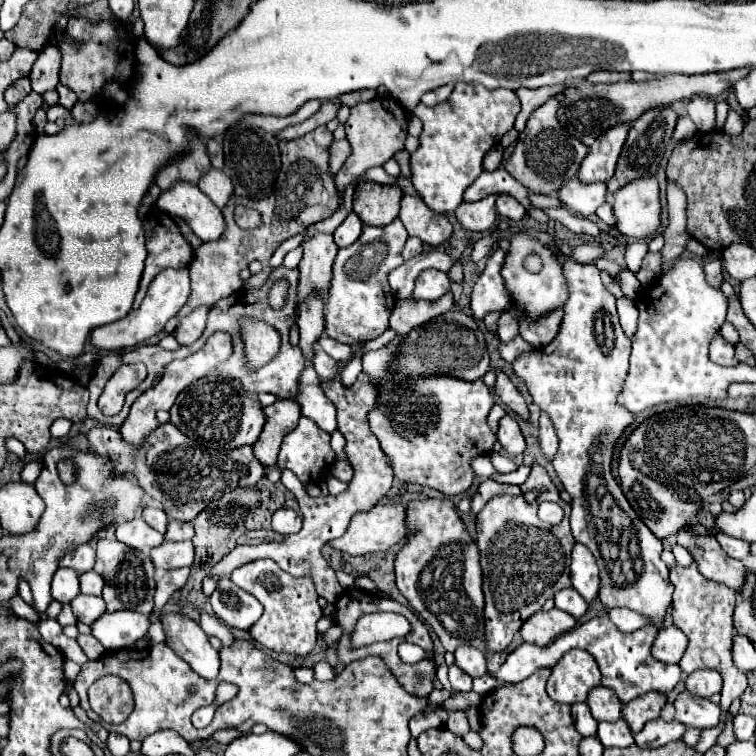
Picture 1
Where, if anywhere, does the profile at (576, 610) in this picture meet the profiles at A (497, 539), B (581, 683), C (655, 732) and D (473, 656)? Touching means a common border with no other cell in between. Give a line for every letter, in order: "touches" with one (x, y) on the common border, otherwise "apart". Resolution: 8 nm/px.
A: touches (561, 589)
B: apart
C: apart
D: apart

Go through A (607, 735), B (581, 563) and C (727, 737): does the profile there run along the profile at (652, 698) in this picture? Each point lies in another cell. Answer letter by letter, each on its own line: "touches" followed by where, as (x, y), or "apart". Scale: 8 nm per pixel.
A: touches (628, 725)
B: apart
C: apart

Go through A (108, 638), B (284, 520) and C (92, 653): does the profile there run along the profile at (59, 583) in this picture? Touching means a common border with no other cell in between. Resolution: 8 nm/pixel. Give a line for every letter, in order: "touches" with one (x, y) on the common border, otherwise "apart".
A: apart
B: apart
C: apart

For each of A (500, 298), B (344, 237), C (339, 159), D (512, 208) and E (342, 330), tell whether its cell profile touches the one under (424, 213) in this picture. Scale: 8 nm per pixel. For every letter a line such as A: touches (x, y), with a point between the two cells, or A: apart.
A: apart
B: apart
C: apart
D: apart
E: touches (403, 226)

